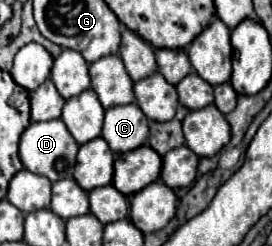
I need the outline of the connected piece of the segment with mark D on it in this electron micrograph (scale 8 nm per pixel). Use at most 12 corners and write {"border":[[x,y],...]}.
{"border":[[62,119],[30,123],[20,137],[24,169],[72,177],[78,143]]}

